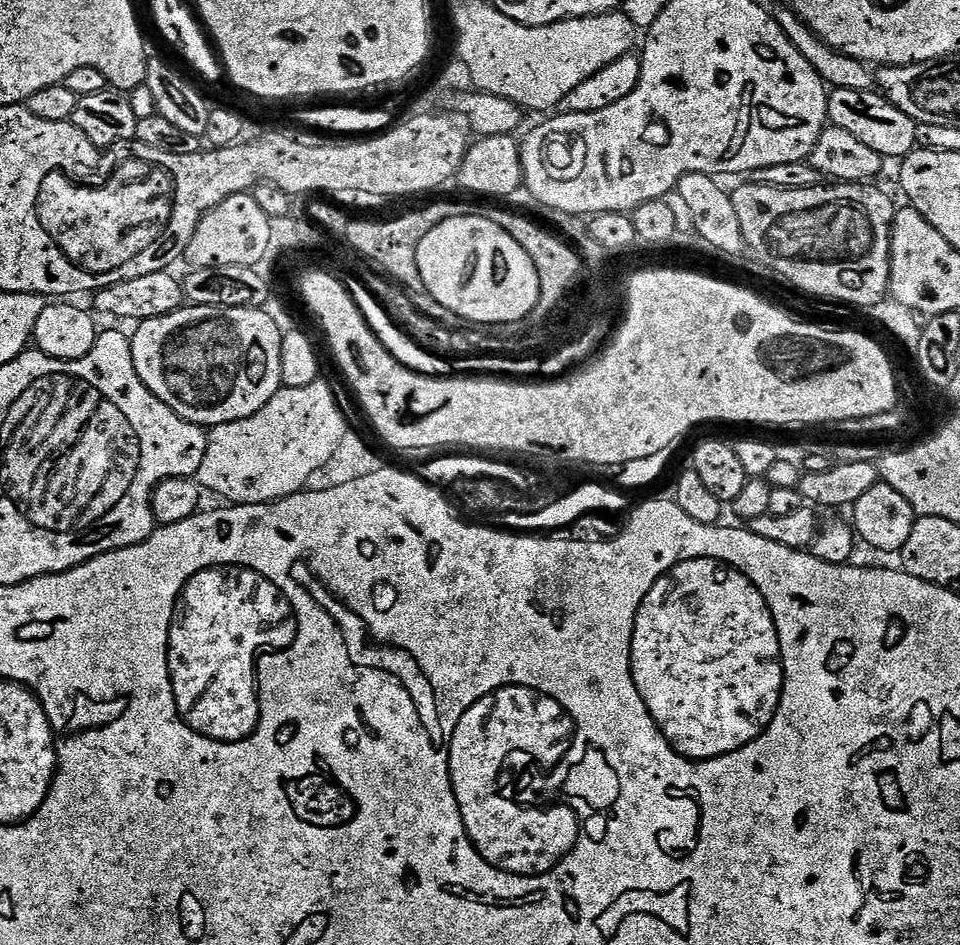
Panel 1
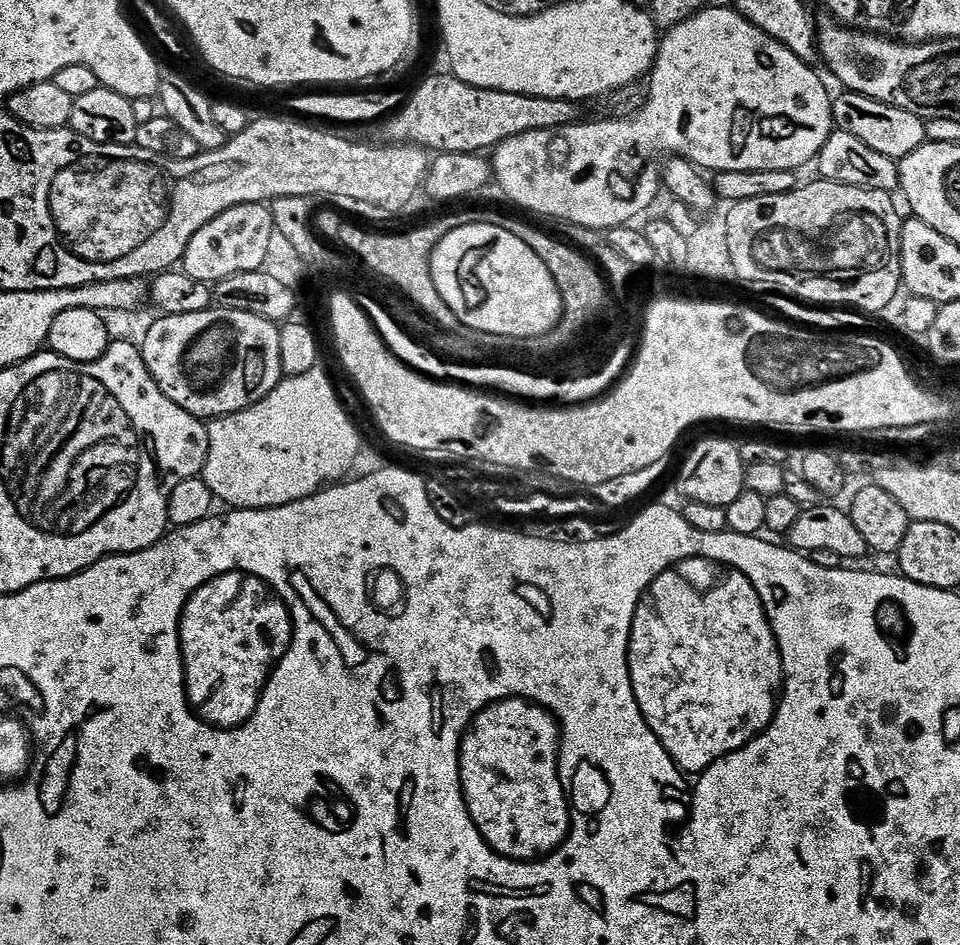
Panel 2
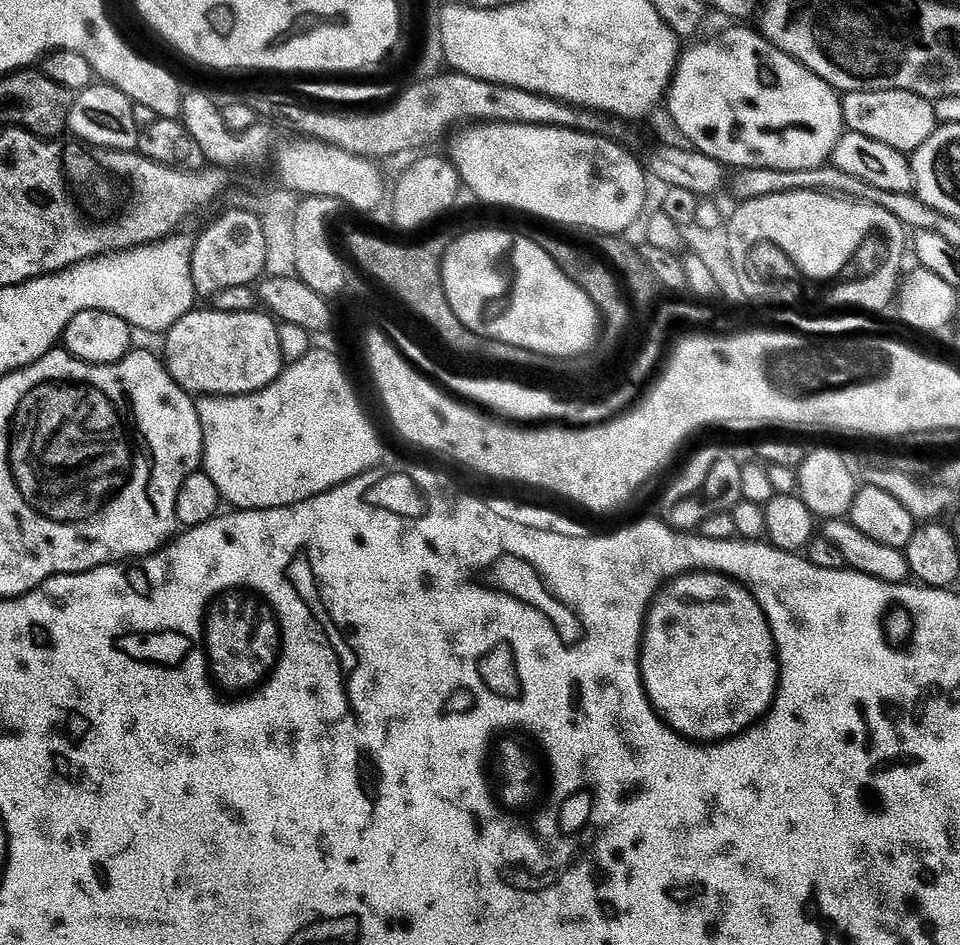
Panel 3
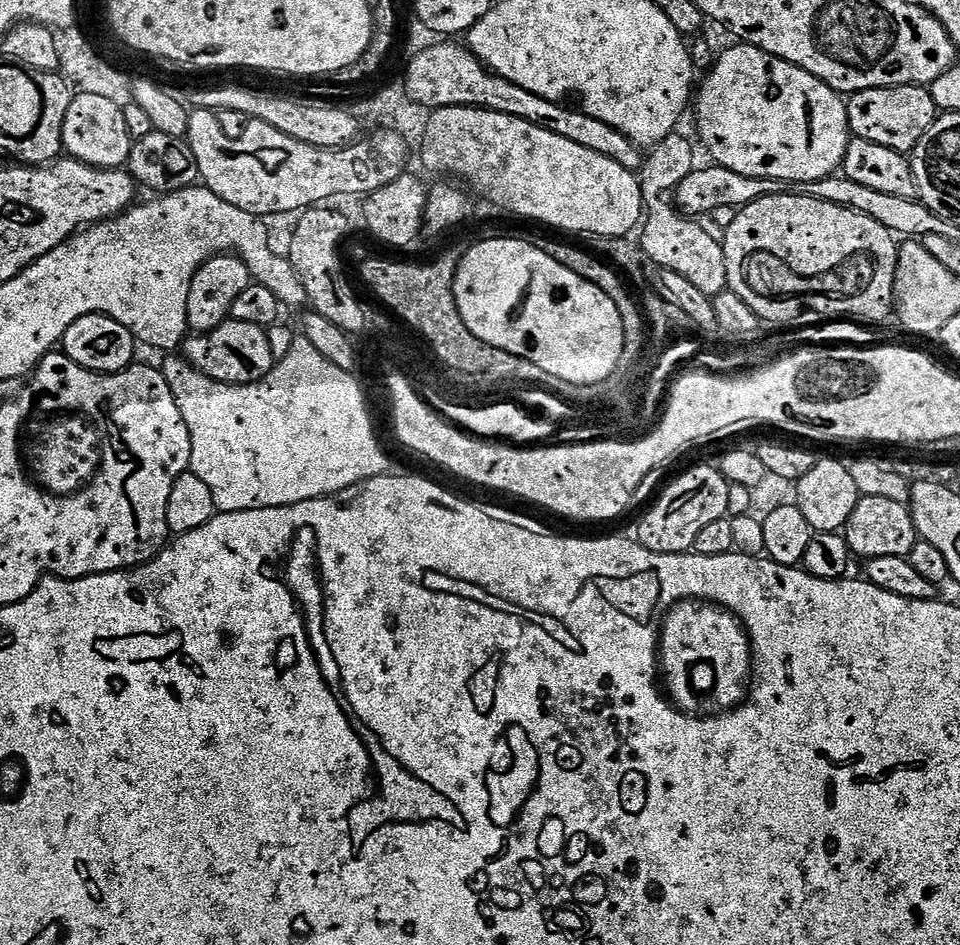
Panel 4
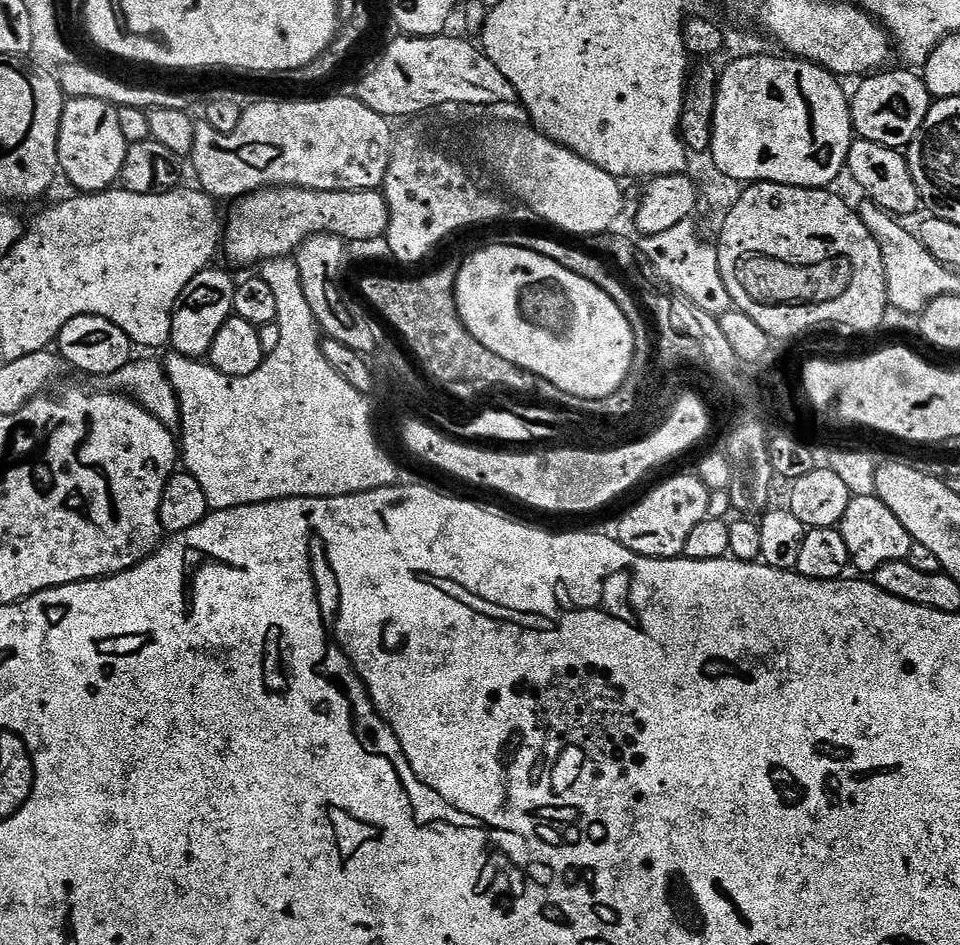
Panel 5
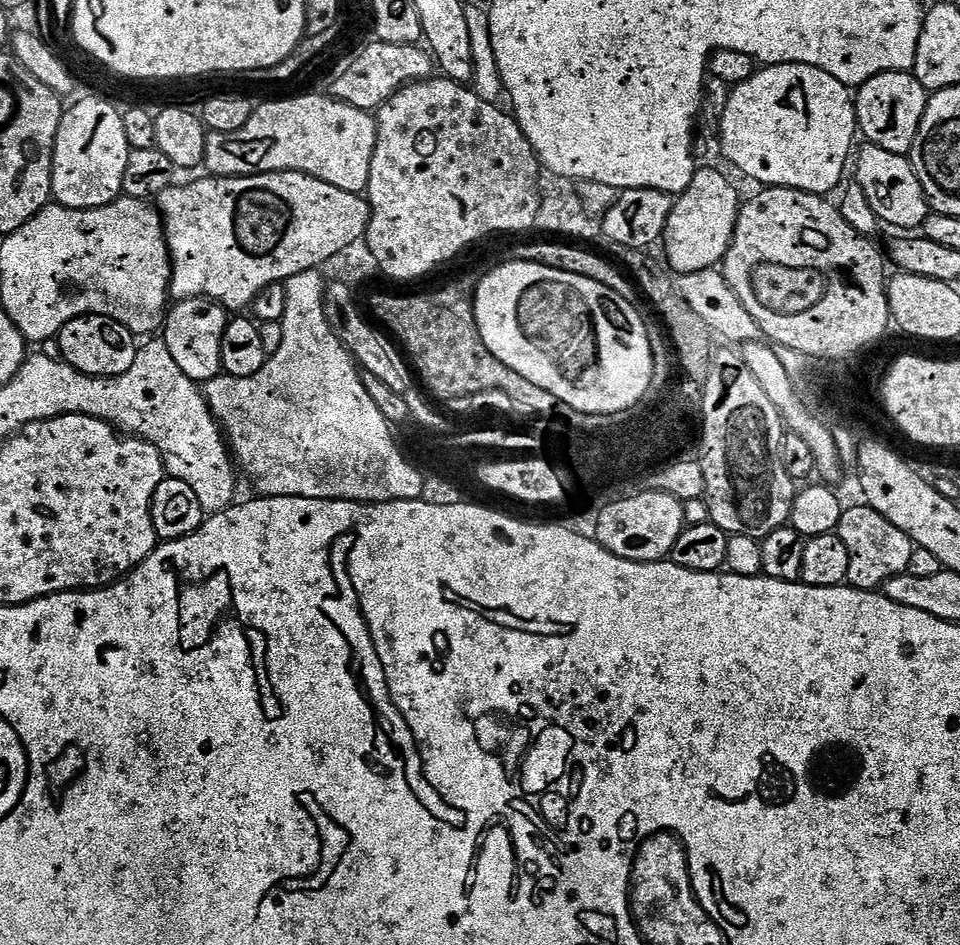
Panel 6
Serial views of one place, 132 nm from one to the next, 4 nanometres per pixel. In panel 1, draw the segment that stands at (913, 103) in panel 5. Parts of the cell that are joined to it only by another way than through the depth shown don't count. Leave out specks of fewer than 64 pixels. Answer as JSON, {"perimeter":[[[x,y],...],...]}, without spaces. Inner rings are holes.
{"perimeter":[[[833,89],[828,97],[828,119],[833,127],[846,130],[887,159],[903,159],[917,147],[917,123],[875,91]]]}

